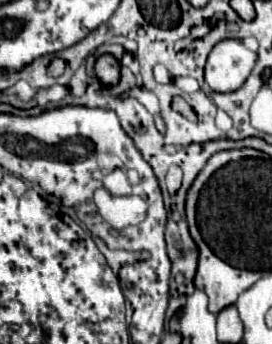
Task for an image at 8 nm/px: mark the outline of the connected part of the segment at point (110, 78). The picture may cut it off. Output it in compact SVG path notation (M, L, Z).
M103 54L95 62L95 74L103 86L115 86L119 82L119 62L111 54Z

